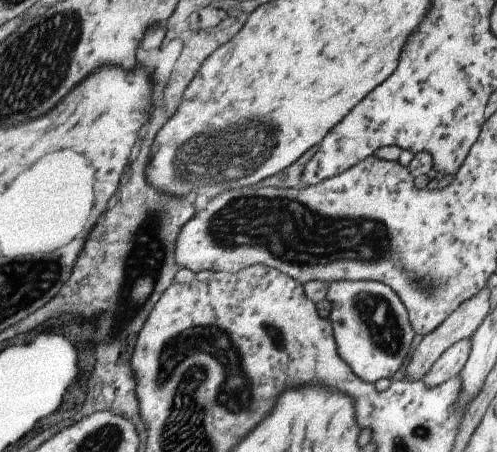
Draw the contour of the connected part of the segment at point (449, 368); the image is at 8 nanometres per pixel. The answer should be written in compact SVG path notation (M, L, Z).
M462 339L448 347L446 352L434 362L430 370L423 376L424 384L435 387L454 378L465 367L471 344L470 339Z

